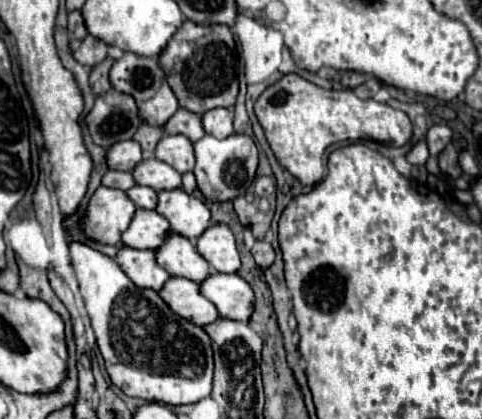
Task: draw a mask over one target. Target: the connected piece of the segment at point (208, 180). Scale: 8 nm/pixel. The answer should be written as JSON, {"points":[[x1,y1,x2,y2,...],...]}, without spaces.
{"points":[[205,134,201,140,195,142,195,158,197,164,193,172,197,176,197,186,207,200,217,202,235,200,237,196,245,194,259,166,257,144,247,134,231,134,227,138,215,138,211,134]]}

